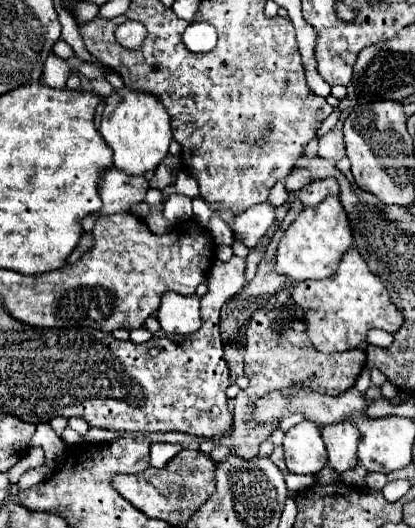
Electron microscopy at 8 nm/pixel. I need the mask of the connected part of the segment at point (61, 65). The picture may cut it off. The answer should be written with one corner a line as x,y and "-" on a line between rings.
50,54
50,58
46,58
46,62
44,62
42,82
50,88
64,88
68,76
70,76
70,68
68,68
66,60

